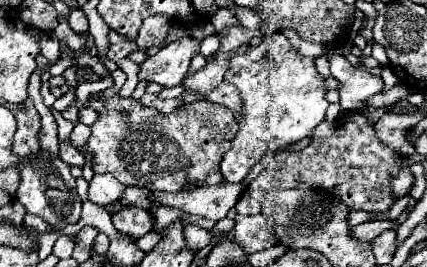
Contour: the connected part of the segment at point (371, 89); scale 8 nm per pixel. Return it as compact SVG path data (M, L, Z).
M329 55L331 75L339 81L339 105L345 111L363 111L365 99L383 91L381 77L371 75L365 67L353 67L343 55Z

